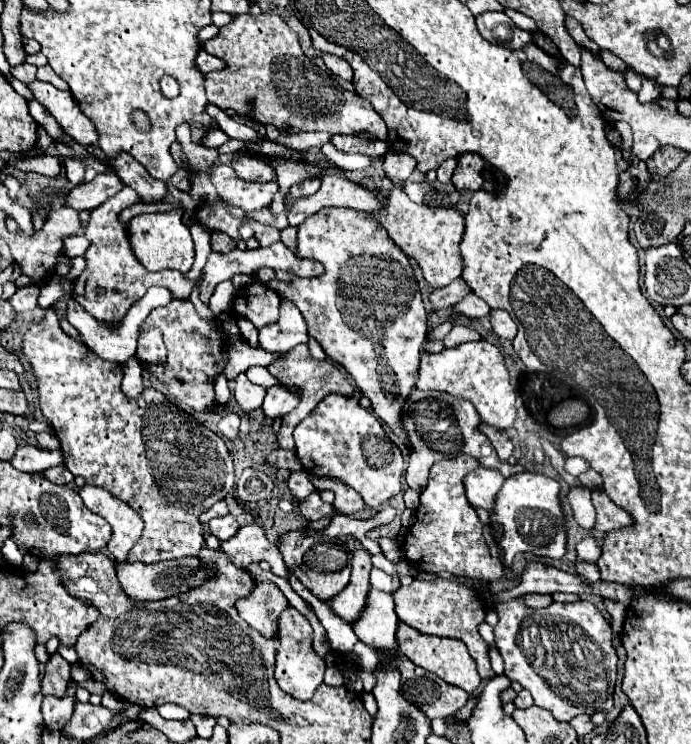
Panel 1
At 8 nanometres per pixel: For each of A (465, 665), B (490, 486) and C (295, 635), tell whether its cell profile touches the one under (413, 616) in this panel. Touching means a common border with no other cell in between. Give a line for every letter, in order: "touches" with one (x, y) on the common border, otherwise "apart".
A: touches (446, 637)
B: apart
C: apart

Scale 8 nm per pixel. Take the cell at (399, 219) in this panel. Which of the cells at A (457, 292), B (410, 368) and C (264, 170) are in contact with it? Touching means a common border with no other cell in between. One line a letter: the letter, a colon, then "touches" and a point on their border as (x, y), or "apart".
A: touches (448, 284)
B: touches (392, 240)
C: apart

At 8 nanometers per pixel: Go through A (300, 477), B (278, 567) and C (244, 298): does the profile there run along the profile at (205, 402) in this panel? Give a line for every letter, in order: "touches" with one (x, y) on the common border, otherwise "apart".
A: apart
B: apart
C: apart

